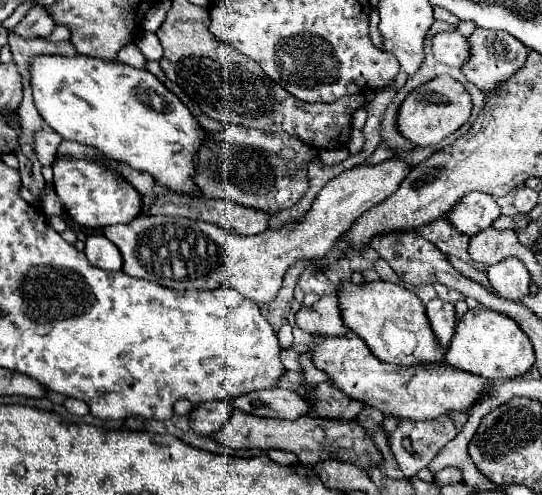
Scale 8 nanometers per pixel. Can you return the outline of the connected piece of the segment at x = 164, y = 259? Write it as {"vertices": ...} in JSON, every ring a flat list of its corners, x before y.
{"vertices":[[400,158,346,170,320,190,320,196,316,196,302,218,274,230,268,228,258,236,240,236,204,220,144,214,130,224,104,228,104,236,120,250,124,260,122,270,128,276,144,278,172,290,218,290,228,286,256,304,266,304,276,298,290,266,300,260,312,262,324,258,360,214,398,190,408,170,410,166]]}

